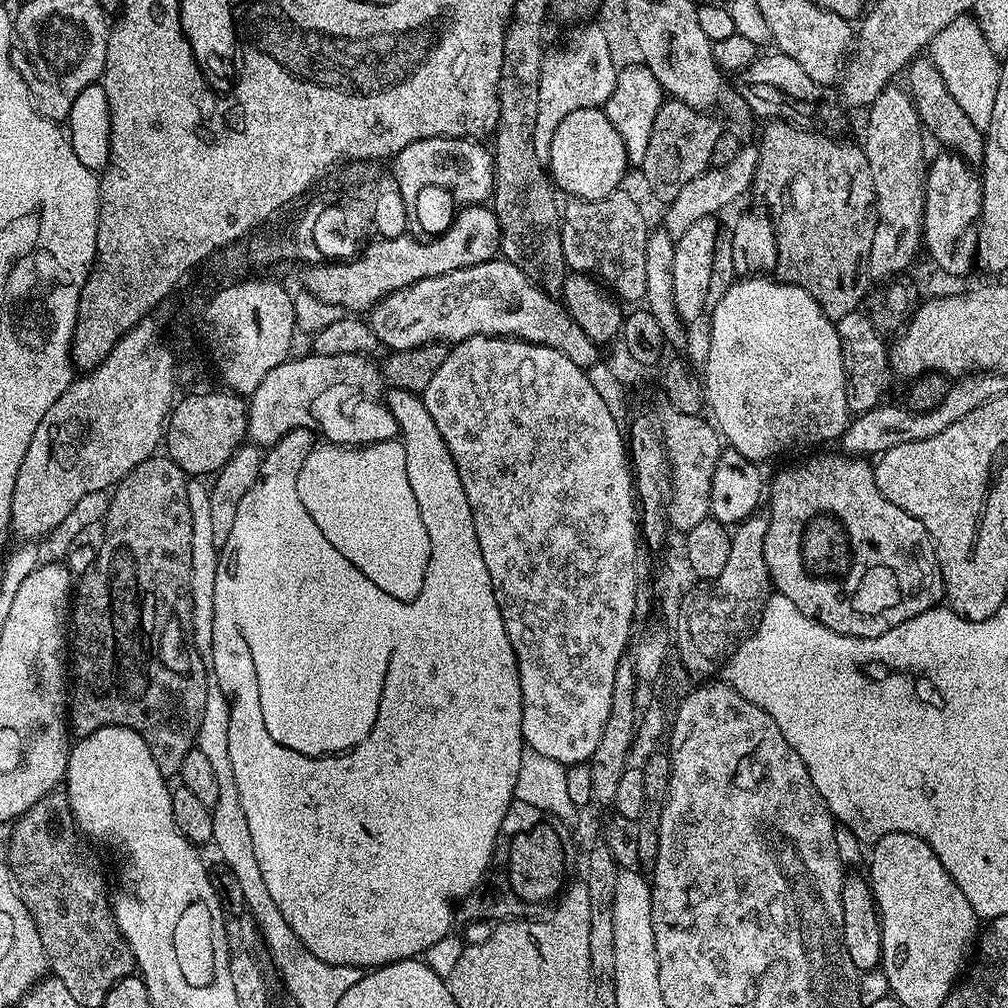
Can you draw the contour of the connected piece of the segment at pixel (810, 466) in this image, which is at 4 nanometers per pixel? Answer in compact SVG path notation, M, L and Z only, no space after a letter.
M839 454L840 456L812 456L805 464L800 464L797 468L788 468L785 472L780 472L770 480L770 495L766 500L766 515L768 518L768 529L764 539L764 557L769 574L772 575L772 588L779 595L790 598L794 606L802 614L806 614L811 620L817 620L822 626L834 630L843 636L857 636L858 638L874 638L886 634L886 630L894 630L902 622L922 614L926 610L937 607L945 599L944 579L940 573L940 563L936 557L936 547L932 544L930 534L918 518L906 514L894 502L890 502L878 490L876 473L871 463L867 464L867 459L857 458L852 454Z

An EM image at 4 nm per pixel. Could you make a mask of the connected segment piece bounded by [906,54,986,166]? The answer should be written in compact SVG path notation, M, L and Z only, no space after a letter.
M921 54L908 65L906 69L906 87L909 96L912 97L914 106L916 107L916 113L920 119L921 125L929 137L932 136L941 145L941 149L953 152L955 156L961 156L965 162L973 166L983 165L984 162L984 142L986 139L985 133L978 130L978 126L974 126L974 122L970 122L970 118L966 118L965 112L962 111L962 106L958 106L958 102L955 101L950 95L950 90L946 90L946 84L942 82L942 76L938 74L938 68L934 66L934 62L924 54Z

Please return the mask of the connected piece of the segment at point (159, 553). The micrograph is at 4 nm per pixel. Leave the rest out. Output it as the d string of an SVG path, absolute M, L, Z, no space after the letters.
M157 454L146 462L134 466L130 474L126 474L115 485L108 502L108 512L102 521L104 541L100 544L100 553L96 561L88 568L84 577L79 577L74 588L74 603L70 608L70 668L76 671L76 677L70 680L70 711L68 722L73 737L79 738L94 734L94 730L102 730L106 726L126 726L138 734L146 742L150 754L154 754L154 762L158 762L158 770L166 778L177 775L190 750L197 747L196 735L202 726L202 718L206 710L206 698L210 695L210 672L206 667L205 657L196 648L192 640L192 591L190 590L190 558L192 557L192 515L188 486L190 480L184 472L169 460L167 455Z

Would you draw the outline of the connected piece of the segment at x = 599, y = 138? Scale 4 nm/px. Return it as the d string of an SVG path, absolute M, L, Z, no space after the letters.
M598 107L574 110L574 114L562 118L558 130L554 130L554 140L550 142L546 168L553 185L563 195L565 192L565 197L600 200L623 185L620 183L624 180L624 171L629 171L630 165L622 134L614 130L614 122L610 122L603 107Z

